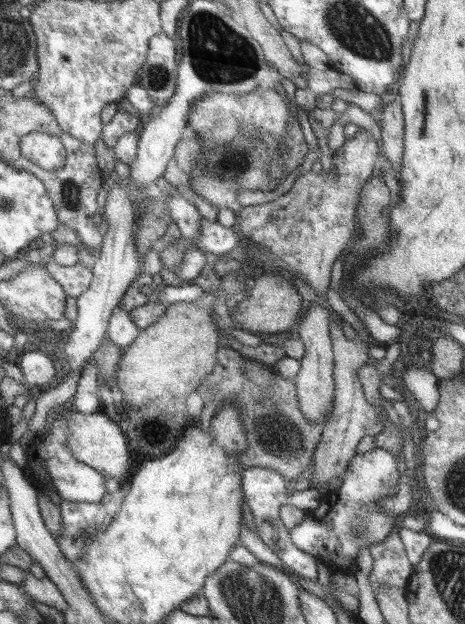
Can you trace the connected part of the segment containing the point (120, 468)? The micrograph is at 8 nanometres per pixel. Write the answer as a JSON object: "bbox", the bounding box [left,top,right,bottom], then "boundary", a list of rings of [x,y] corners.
{"bbox":[66,411,133,483],"boundary":[[[66,411],[66,421],[68,422],[67,428],[69,428],[67,446],[80,461],[87,463],[87,466],[94,467],[103,475],[107,475],[107,478],[116,478],[119,483],[129,476],[133,460],[131,460],[127,436],[105,412],[83,414]]]}

